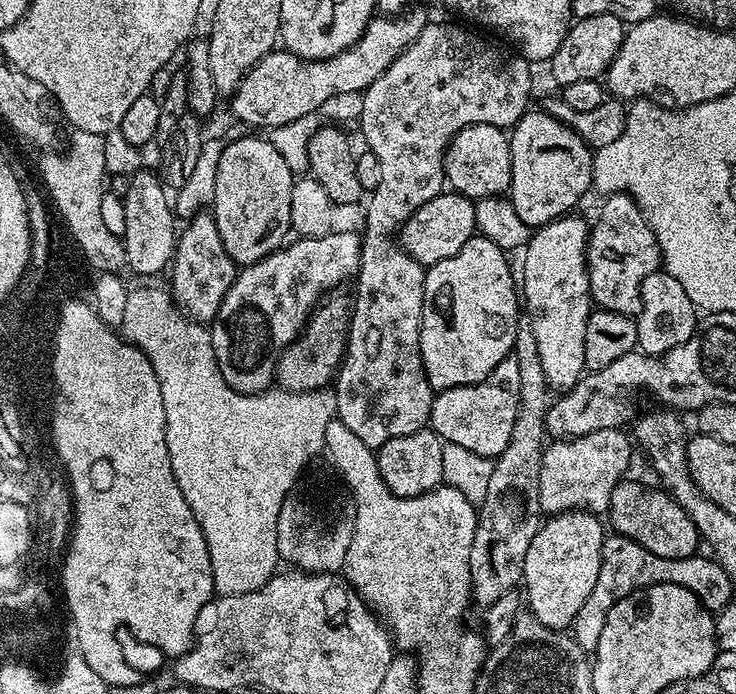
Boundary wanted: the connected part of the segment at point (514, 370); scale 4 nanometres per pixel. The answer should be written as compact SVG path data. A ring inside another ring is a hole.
M509 354L482 382L437 391L432 397L430 427L445 444L466 446L474 454L495 458L506 450L510 434L514 434L519 405L518 362Z

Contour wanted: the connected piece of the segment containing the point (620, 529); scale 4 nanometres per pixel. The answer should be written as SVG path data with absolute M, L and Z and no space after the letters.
M625 478L621 480L620 485L614 490L610 502L608 503L608 513L606 516L607 523L612 523L611 531L617 536L625 536L634 542L638 542L646 550L650 550L650 554L658 554L662 558L686 558L687 556L697 555L698 546L701 547L700 531L694 526L694 522L690 518L690 514L686 514L686 510L682 506L678 506L678 502L674 502L672 497L663 490L656 490L656 493L647 492L638 481L633 478Z

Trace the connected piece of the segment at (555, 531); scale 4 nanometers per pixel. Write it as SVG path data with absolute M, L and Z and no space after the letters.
M557 512L545 519L534 534L534 542L530 542L530 550L526 550L522 588L526 593L527 611L538 618L542 626L553 628L555 632L571 629L574 618L578 618L578 610L582 610L586 598L590 598L590 590L594 590L594 582L598 582L598 566L602 564L602 546L606 535L605 525L602 520L600 525L600 520L599 515L591 512Z

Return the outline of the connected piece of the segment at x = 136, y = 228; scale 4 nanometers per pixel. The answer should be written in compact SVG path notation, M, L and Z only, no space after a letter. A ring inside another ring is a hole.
M139 169L129 179L130 187L123 191L124 213L126 215L126 231L122 235L124 245L124 258L127 269L130 268L136 274L150 276L158 273L171 263L171 258L176 249L178 239L178 226L176 228L176 215L170 205L170 198L159 178Z

